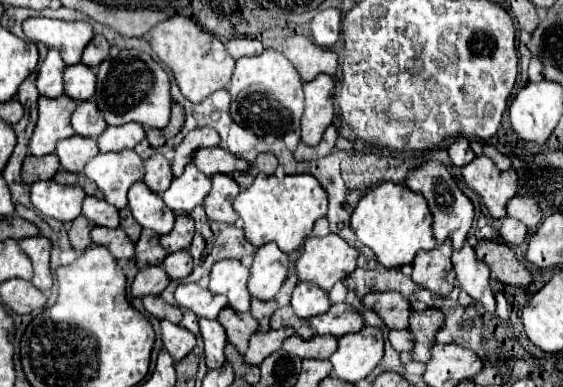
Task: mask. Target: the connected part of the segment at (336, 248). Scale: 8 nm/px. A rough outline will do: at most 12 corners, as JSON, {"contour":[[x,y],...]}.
{"contour":[[338,234],[304,242],[302,282],[330,290],[360,252]]}

